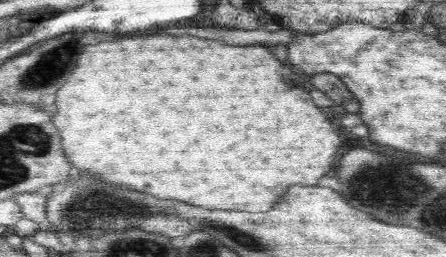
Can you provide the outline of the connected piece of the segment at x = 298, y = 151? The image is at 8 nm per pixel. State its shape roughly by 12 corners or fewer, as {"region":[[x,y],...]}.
{"region":[[263,46],[83,48],[50,119],[111,186],[269,212],[340,132]]}

